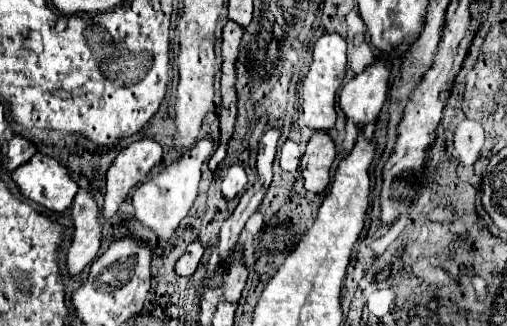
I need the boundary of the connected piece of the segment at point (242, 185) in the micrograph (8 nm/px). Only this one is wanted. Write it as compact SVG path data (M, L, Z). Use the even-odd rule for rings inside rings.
M231 166L223 176L221 190L227 200L233 200L243 194L247 190L247 172L241 166Z

